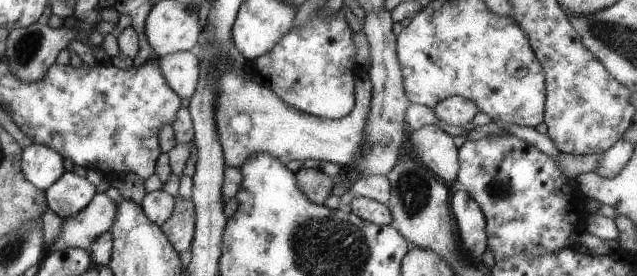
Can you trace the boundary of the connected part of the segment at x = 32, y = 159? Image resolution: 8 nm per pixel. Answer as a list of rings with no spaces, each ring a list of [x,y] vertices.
[[[27,145],[20,155],[20,163],[24,178],[43,191],[63,173],[62,157],[46,145]]]

